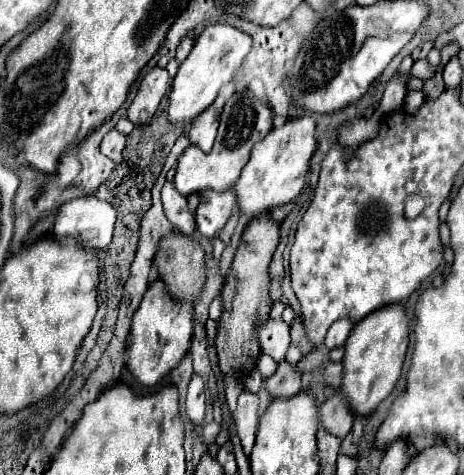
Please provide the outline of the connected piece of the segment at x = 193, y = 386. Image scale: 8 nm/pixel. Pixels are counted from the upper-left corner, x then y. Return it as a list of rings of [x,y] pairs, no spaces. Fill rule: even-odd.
[[[193,375],[191,377],[191,383],[189,383],[189,391],[187,391],[187,417],[191,419],[193,425],[199,425],[205,417],[205,383],[199,375]]]

